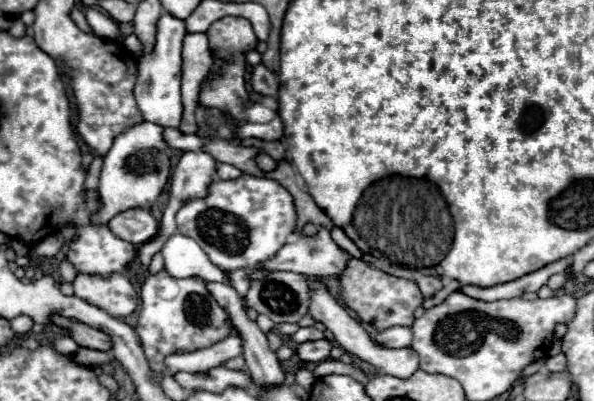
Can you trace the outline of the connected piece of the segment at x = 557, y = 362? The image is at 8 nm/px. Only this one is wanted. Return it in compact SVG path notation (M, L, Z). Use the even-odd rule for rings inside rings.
M559 353L559 355L555 355L555 357L547 357L545 367L547 367L549 371L553 371L553 373L557 373L557 371L565 371L565 367L567 367L567 359L565 359L563 353Z

